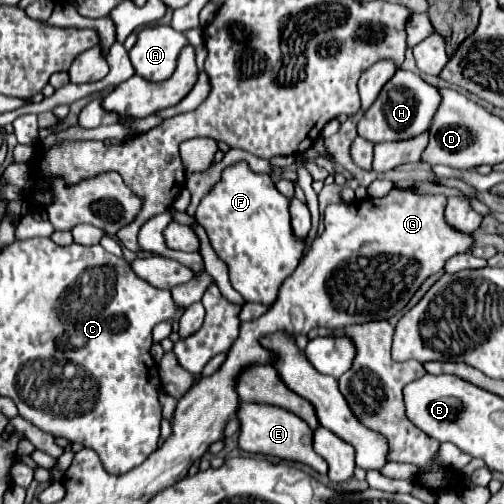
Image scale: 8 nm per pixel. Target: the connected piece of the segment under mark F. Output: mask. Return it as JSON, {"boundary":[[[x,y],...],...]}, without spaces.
{"boundary":[[[234,162],[222,172],[220,182],[200,200],[196,222],[206,230],[218,258],[228,266],[230,284],[246,302],[270,306],[278,286],[298,266],[306,238],[298,238],[290,226],[288,198],[280,194],[270,174],[256,174],[246,162]]]}

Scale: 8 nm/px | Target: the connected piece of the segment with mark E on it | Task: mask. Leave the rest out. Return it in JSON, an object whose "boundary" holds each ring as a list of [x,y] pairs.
{"boundary":[[[242,402],[238,410],[238,420],[240,420],[240,448],[248,454],[266,454],[266,456],[278,456],[284,460],[296,460],[300,464],[306,464],[314,468],[318,474],[328,472],[328,464],[314,452],[312,446],[312,430],[304,420],[300,420],[296,414],[284,410],[284,408],[274,408],[268,404],[246,404]]]}

